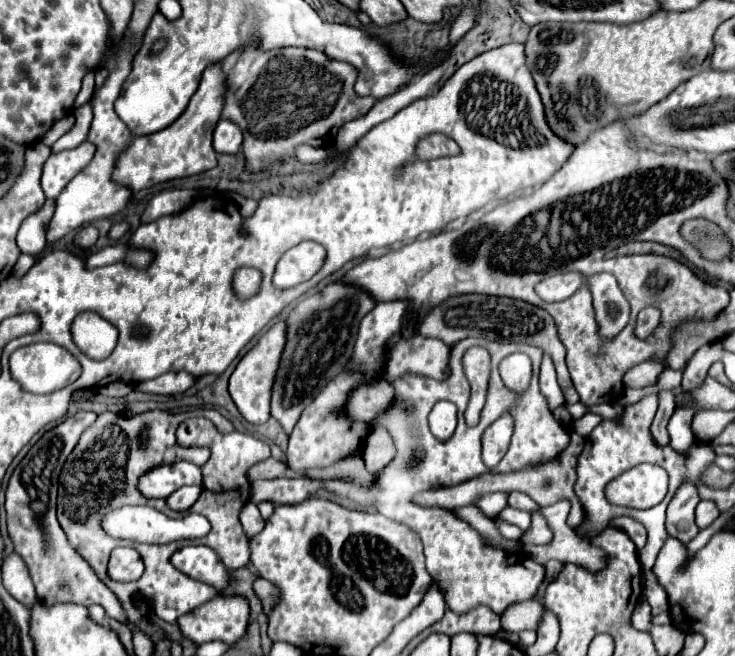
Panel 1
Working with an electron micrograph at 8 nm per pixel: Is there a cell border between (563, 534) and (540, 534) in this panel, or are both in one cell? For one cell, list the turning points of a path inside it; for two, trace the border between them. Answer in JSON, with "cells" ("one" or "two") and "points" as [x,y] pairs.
{"cells":"two","points":[[523,545],[546,545],[552,543],[553,532],[551,529],[551,525],[547,523],[546,517],[540,511]]}

